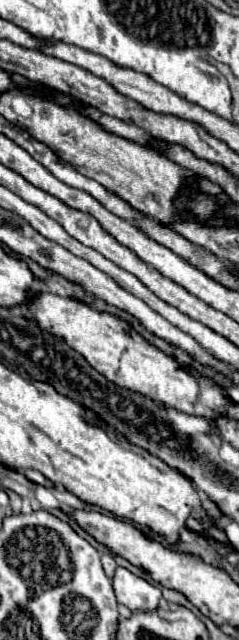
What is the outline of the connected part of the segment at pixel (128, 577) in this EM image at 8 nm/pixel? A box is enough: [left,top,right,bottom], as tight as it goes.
[113,566,161,610]

